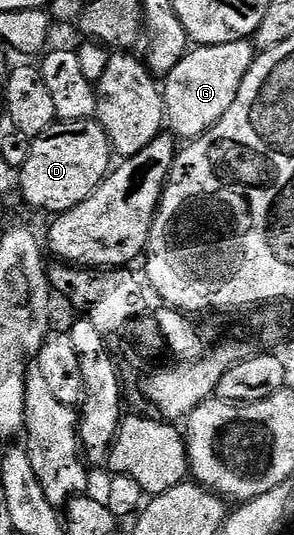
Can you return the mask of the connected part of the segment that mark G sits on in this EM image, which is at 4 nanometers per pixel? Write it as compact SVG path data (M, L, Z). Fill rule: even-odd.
M248 39L227 42L226 44L202 44L186 52L184 58L163 80L165 119L172 135L181 140L183 138L187 140L186 142L193 142L201 137L213 124L217 123L222 114L231 106L231 102L235 98L235 94L254 59L255 48Z

